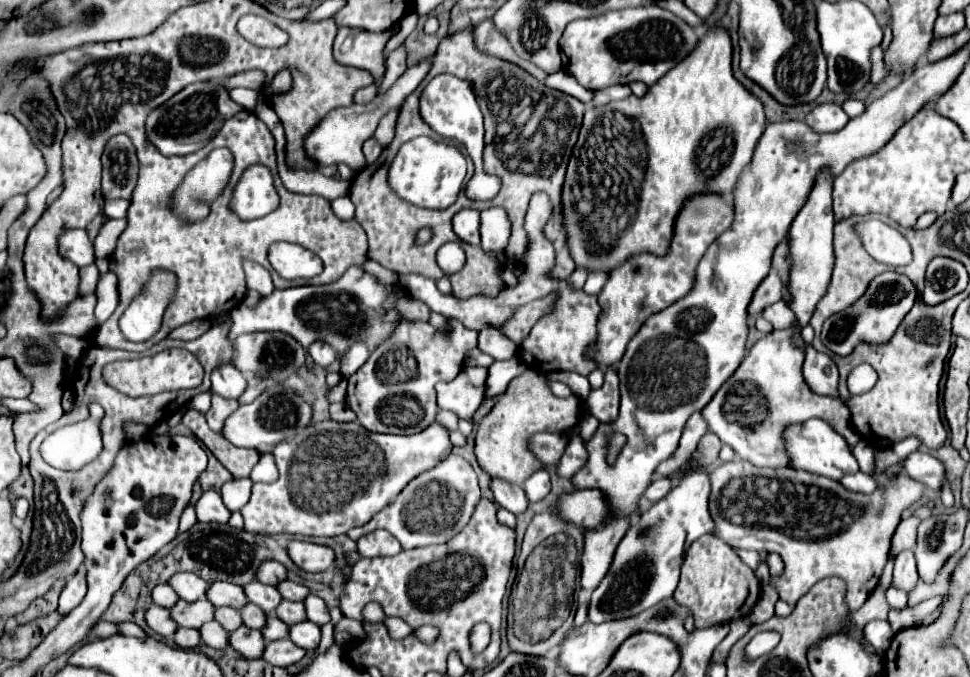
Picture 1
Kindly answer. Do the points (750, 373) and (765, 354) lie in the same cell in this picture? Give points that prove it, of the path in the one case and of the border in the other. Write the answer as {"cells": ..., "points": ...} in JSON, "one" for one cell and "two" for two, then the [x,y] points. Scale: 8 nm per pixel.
{"cells":"one","points":[[760,364]]}

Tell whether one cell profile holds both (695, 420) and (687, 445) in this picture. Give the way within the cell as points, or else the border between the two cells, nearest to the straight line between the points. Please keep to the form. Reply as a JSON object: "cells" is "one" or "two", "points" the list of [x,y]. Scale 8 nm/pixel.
{"cells":"one","points":[[691,439]]}

